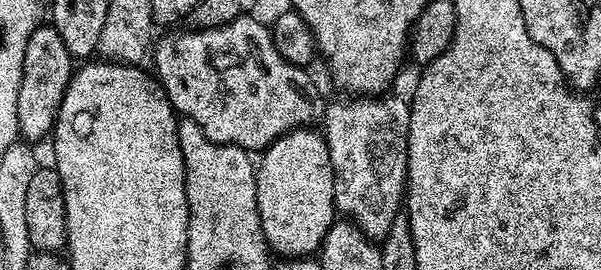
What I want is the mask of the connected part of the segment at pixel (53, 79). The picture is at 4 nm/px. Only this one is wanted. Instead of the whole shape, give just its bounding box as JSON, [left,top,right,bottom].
[17,25,73,145]

